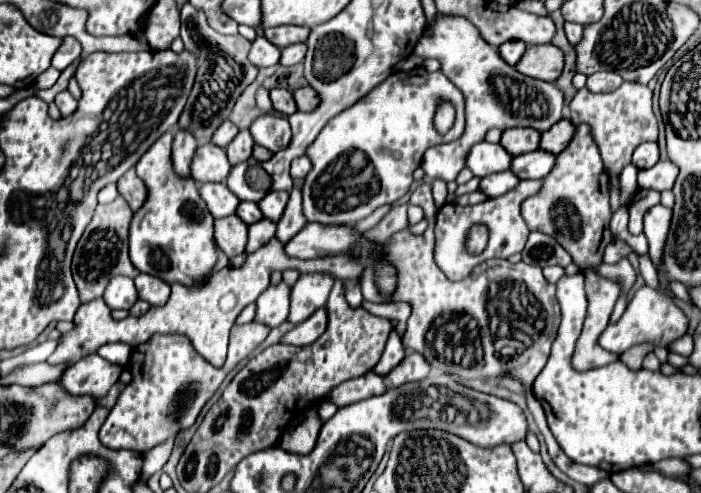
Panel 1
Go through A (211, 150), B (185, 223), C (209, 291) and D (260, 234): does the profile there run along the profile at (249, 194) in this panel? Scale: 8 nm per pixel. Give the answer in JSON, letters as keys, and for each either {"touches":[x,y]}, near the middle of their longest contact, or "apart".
{"A":{"touches":[229,174]},"B":"apart","C":"apart","D":"apart"}

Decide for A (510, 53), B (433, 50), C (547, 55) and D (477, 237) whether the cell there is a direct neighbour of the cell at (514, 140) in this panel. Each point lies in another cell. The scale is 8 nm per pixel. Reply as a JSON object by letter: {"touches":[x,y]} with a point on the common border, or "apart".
{"A":"apart","B":{"touches":[524,126]},"C":"apart","D":"apart"}

